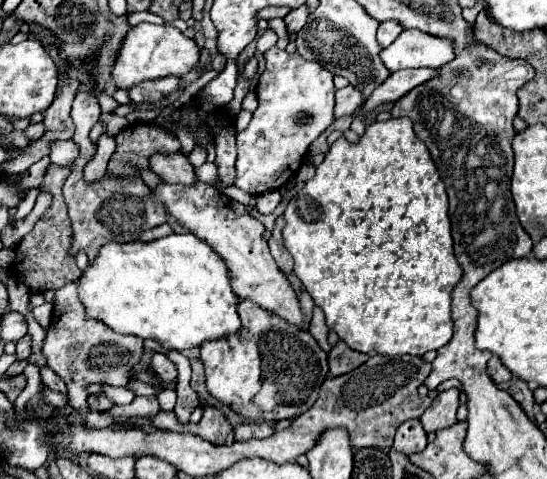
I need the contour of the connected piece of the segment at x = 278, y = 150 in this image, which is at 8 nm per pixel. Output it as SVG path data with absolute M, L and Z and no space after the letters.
M278 47L268 49L264 59L266 71L256 88L260 105L250 125L236 137L236 187L250 195L284 187L300 169L310 143L334 123L334 75L330 71L320 63L302 59L298 53L290 55Z

